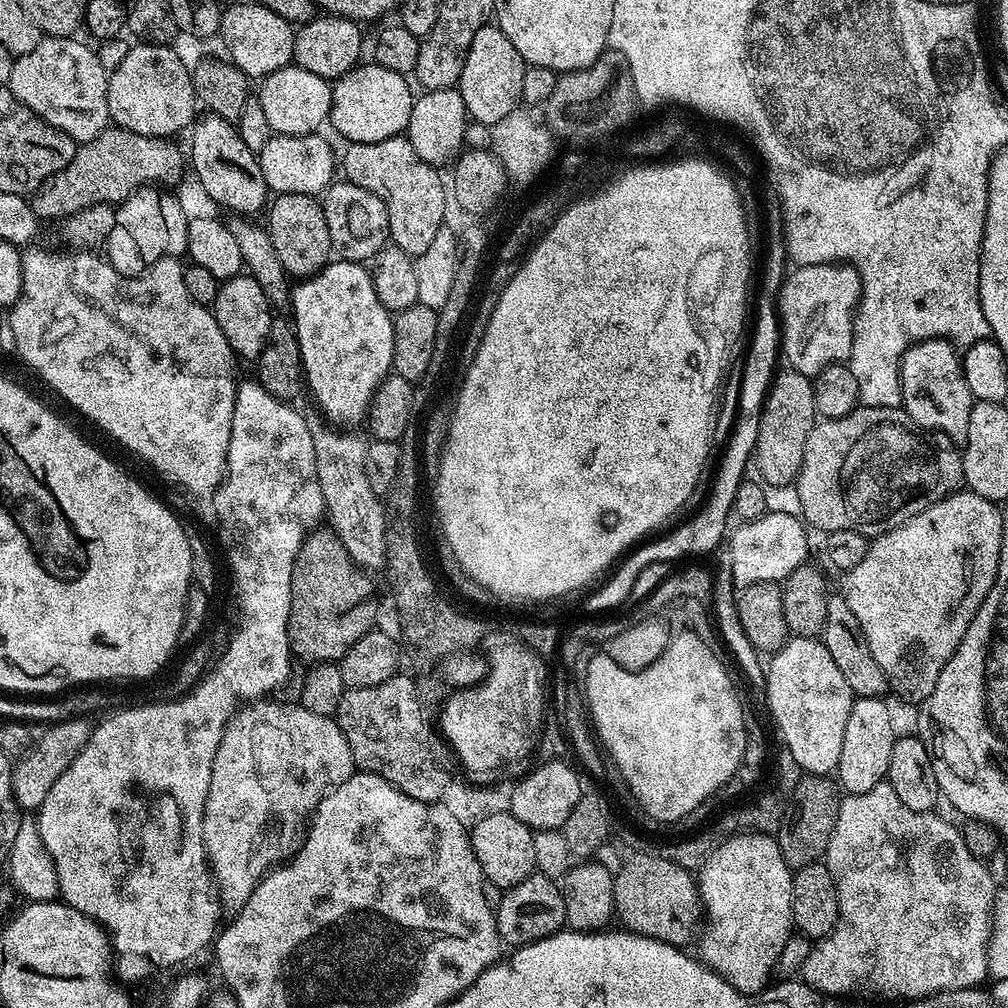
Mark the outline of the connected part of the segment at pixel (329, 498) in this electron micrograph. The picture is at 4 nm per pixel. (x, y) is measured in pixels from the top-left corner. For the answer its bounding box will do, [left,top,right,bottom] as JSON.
[311,422,388,570]

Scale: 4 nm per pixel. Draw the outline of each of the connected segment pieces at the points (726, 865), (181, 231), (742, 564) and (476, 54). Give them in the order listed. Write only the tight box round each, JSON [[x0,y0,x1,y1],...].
[[698,831,794,996],[114,186,189,264],[726,511,809,589],[458,22,525,123]]

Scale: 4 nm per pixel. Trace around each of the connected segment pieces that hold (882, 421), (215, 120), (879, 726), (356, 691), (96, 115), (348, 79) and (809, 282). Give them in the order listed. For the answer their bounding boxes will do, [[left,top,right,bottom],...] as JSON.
[[794,406,964,538],[190,114,270,218],[835,696,898,796],[334,678,446,804],[6,35,109,142],[330,62,414,144],[778,262,861,378]]

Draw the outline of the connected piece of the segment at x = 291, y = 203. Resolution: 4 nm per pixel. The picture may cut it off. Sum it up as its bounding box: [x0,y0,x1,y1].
[267,193,332,278]

